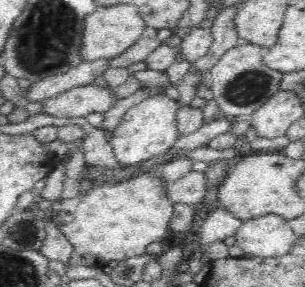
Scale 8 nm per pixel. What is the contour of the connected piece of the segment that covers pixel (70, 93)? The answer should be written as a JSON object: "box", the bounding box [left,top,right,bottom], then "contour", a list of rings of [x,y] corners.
{"box":[42,83,117,118],"contour":[[[91,83],[62,92],[43,101],[42,112],[63,118],[81,118],[91,112],[105,112],[117,104],[112,87]]]}

